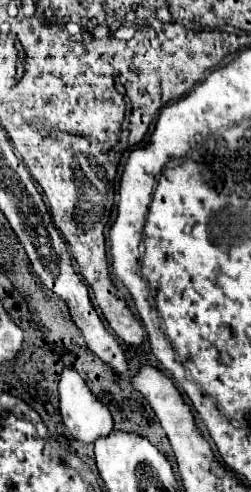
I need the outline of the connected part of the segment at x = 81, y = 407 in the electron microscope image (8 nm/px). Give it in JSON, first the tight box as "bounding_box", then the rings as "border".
{"bounding_box":[60,367,112,445],"border":[[[64,367],[62,375],[60,375],[60,415],[64,425],[68,427],[70,435],[84,443],[84,445],[92,445],[96,443],[100,437],[108,437],[112,431],[112,415],[108,411],[108,407],[104,403],[100,403],[88,389],[86,381],[72,369],[72,367]]]}

